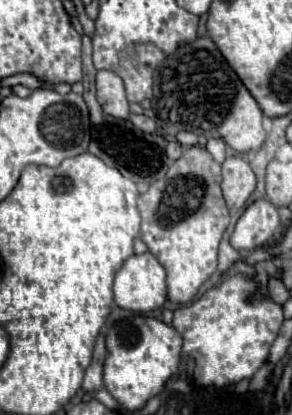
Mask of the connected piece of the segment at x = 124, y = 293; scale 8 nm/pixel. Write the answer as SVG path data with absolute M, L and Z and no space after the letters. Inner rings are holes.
M149 251L131 255L115 275L113 295L121 309L137 313L159 309L167 301L165 269Z

